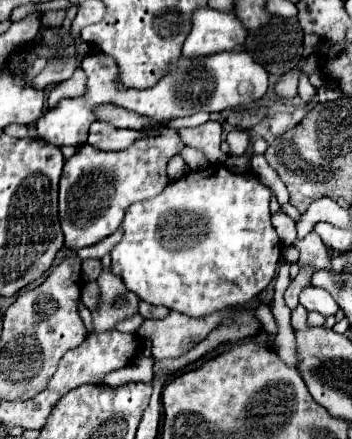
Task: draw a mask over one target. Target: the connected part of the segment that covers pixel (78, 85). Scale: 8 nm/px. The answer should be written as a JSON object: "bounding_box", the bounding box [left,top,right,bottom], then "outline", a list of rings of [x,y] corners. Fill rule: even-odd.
{"bounding_box":[47,66,87,110],"outline":[[[79,66],[79,68],[75,68],[75,72],[73,72],[73,76],[69,80],[59,82],[51,90],[49,100],[47,100],[47,106],[49,106],[49,110],[53,110],[53,108],[57,108],[57,104],[63,98],[79,98],[79,96],[85,96],[85,92],[87,92],[87,74]]]}

